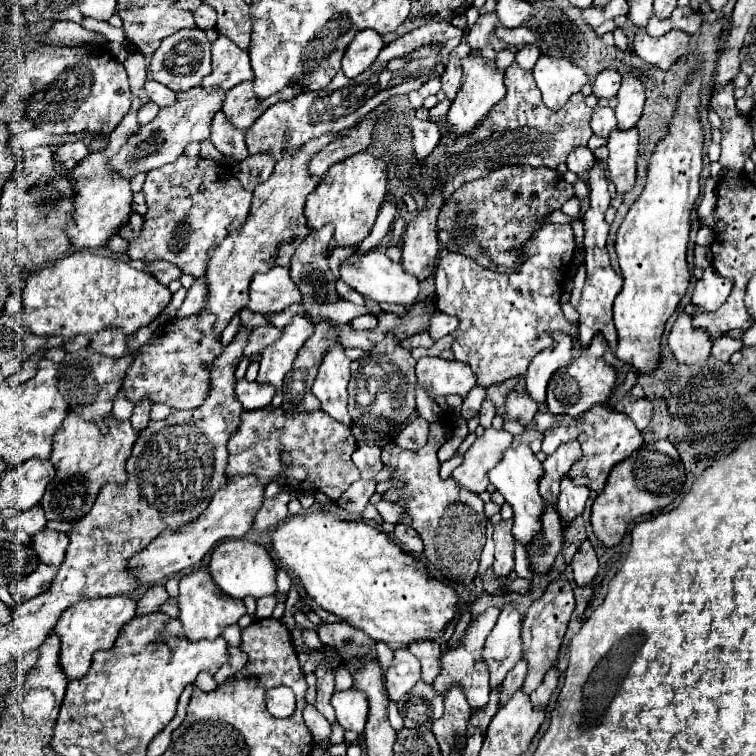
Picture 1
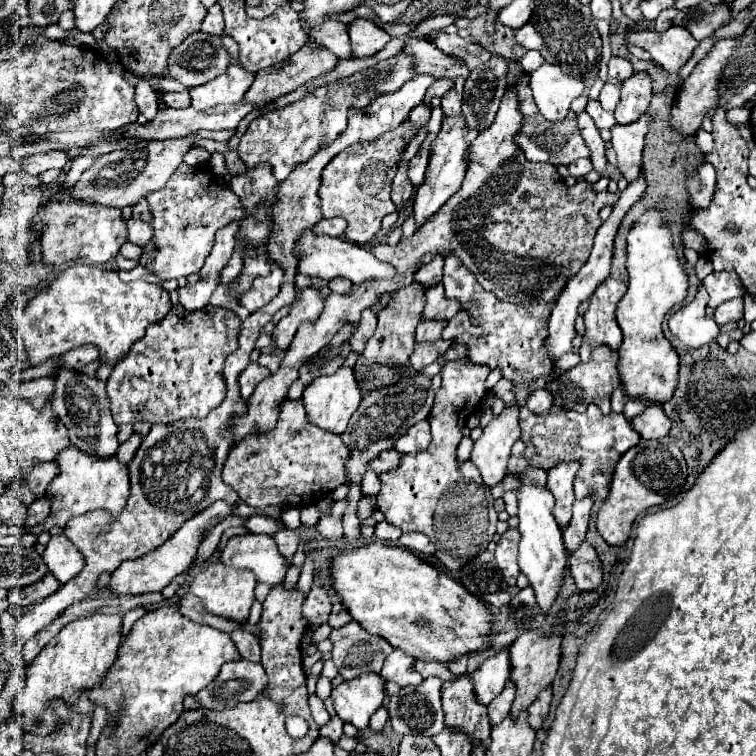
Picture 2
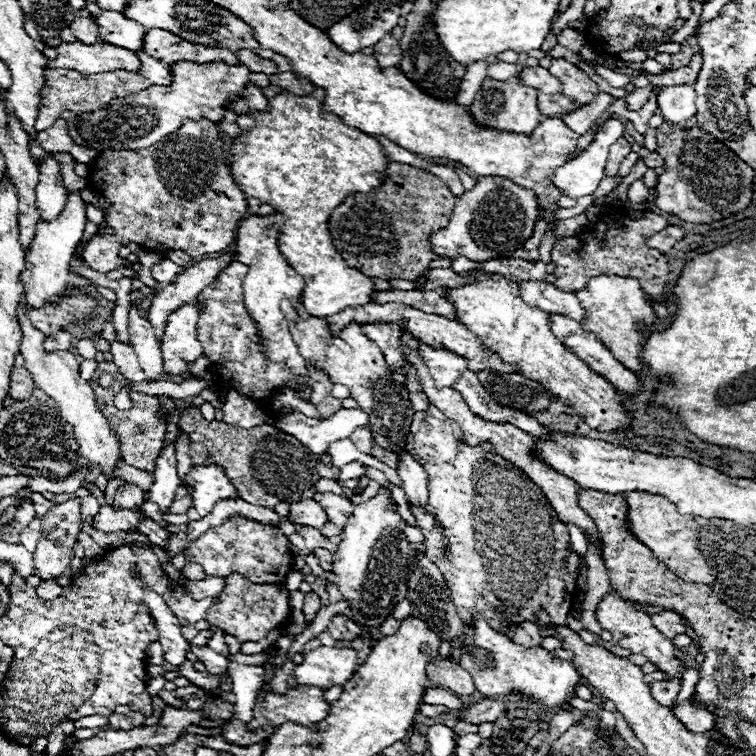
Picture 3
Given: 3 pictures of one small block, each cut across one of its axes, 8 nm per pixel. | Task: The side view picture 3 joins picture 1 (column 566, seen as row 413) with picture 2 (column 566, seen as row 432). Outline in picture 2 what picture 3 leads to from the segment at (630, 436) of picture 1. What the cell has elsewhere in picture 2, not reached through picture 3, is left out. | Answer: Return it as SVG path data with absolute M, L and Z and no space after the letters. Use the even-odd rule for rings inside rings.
M590 404L586 414L576 414L568 410L550 410L542 416L532 414L524 406L520 410L520 428L522 428L522 440L526 444L524 458L528 460L530 466L550 470L560 462L568 460L580 462L580 470L574 480L574 494L578 500L586 496L606 500L616 462L622 458L626 450L630 450L640 442L640 434L628 424L628 420L622 414L610 412L608 416L604 416L596 404Z

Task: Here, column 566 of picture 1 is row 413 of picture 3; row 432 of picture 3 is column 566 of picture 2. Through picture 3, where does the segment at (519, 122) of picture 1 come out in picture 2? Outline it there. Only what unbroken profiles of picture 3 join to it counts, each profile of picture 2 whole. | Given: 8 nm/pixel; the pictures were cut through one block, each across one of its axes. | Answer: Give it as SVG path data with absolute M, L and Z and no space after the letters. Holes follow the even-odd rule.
M524 74L524 76L520 76L520 80L522 82L518 82L516 90L518 90L518 98L520 98L520 110L524 114L524 126L522 126L516 142L524 150L528 162L550 162L554 166L560 166L560 164L570 164L576 158L590 158L590 150L584 144L584 140L578 132L578 126L576 126L576 114L568 112L566 120L556 122L556 124L544 120L544 116L540 116L534 100L532 100L532 92L528 88L528 76Z

